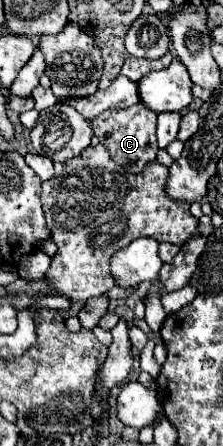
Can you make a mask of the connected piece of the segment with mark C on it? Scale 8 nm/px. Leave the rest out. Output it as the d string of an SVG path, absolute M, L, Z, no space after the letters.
M135 104L131 108L125 110L107 110L103 112L103 116L97 116L91 122L93 134L99 138L99 142L107 148L109 156L123 166L127 172L139 174L145 164L155 160L157 154L157 138L155 138L155 126L157 126L157 116L155 112L147 112L147 108L143 108L143 104Z

